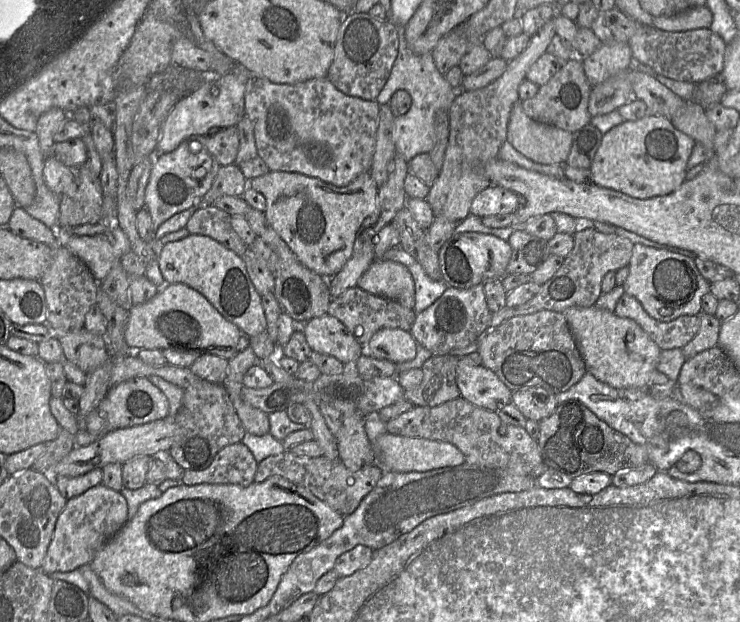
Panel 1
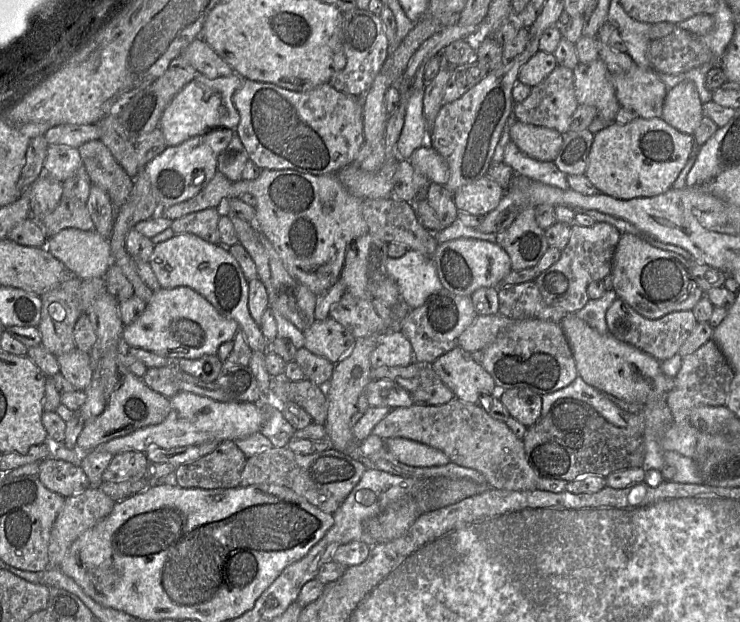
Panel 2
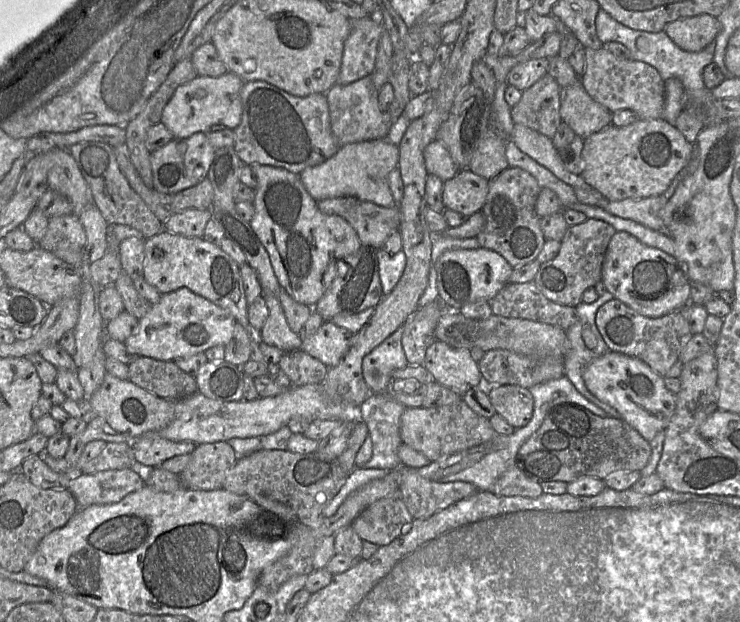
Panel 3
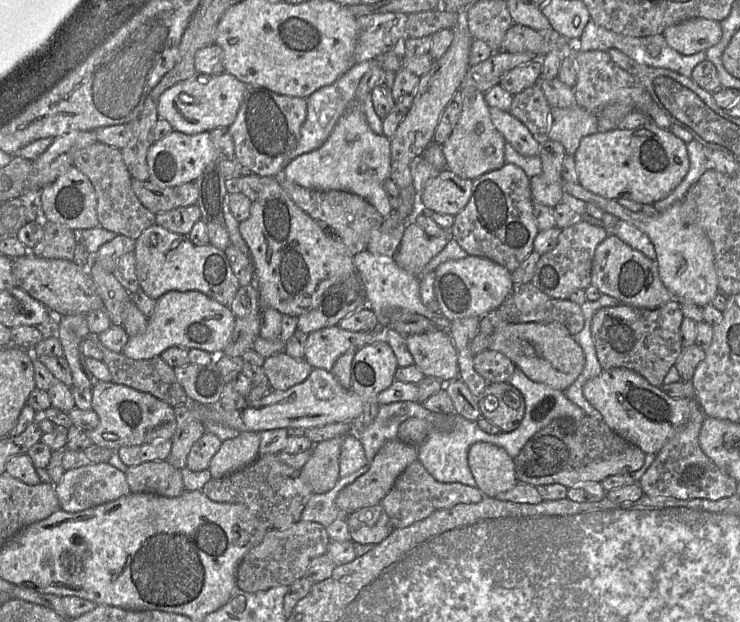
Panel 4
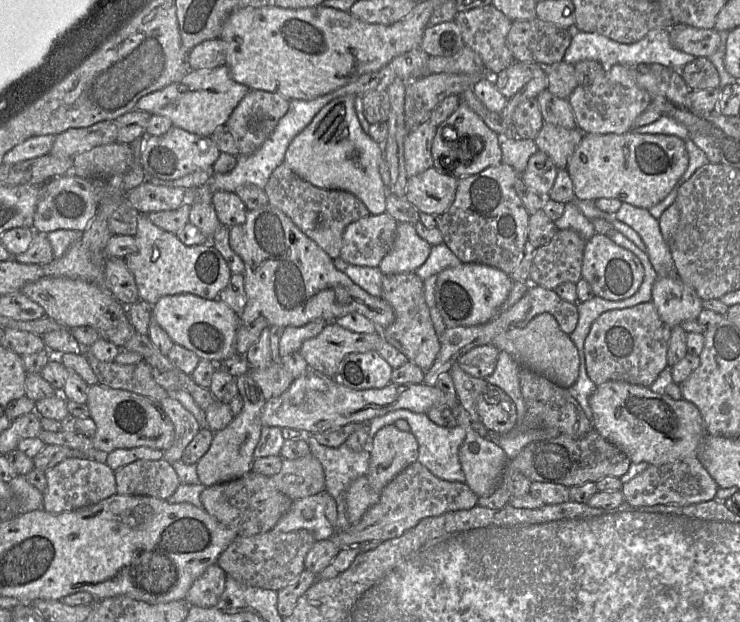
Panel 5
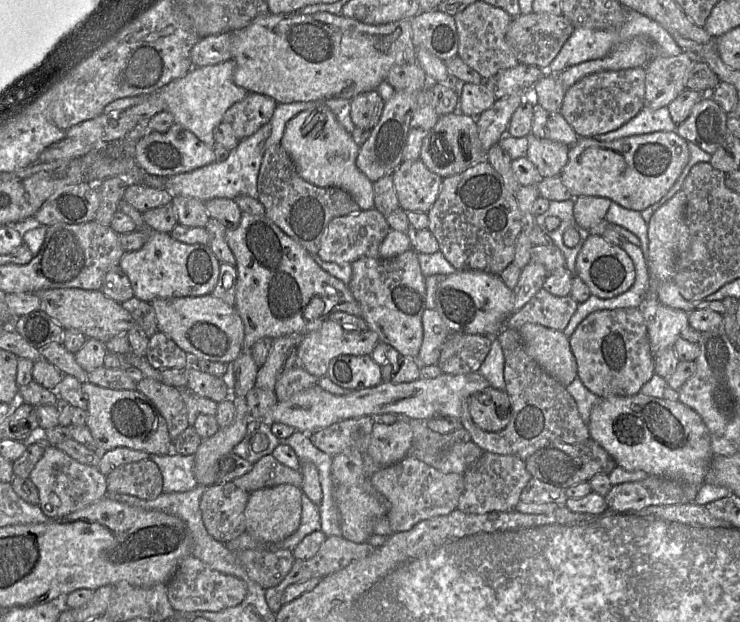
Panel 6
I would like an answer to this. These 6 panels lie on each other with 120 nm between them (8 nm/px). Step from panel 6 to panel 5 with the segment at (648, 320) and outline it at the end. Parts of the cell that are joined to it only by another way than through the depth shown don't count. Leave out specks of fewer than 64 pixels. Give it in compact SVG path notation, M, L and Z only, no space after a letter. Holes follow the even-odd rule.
M674 274L657 277L653 286L651 301L657 309L660 319L671 328L681 325L687 320L696 320L703 310L703 300Z

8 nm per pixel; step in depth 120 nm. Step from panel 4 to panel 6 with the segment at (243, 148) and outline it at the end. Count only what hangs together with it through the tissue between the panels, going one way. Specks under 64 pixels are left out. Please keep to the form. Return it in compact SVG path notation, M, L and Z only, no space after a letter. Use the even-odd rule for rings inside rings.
M249 92L243 100L233 104L225 112L222 121L231 126L235 136L241 141L269 122L277 104L271 97Z

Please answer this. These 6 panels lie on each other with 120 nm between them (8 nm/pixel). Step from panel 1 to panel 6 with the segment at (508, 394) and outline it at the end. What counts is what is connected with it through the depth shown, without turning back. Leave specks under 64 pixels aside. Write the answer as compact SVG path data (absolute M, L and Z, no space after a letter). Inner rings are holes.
M410 249L392 258L364 257L352 262L351 267L352 276L347 286L359 303L362 311L361 316L368 328L378 335L379 342L389 344L400 355L416 359L423 341L422 315L426 309L426 278L419 265L418 253Z

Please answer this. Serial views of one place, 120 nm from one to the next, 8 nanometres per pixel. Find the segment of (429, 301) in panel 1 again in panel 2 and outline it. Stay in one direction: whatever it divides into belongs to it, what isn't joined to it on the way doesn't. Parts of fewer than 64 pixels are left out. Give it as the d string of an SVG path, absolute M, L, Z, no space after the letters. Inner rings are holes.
M407 250L400 258L388 257L386 274L397 283L402 301L411 309L443 288L433 259L414 250Z

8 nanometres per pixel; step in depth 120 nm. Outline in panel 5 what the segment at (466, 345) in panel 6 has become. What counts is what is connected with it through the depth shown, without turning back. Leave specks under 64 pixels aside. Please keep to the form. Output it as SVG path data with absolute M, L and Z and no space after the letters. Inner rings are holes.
M493 344L480 345L461 353L455 363L468 375L486 379L496 368L499 352Z

